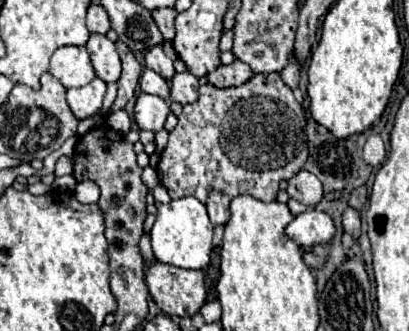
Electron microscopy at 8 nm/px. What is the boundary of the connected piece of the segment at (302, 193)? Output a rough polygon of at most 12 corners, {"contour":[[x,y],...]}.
{"contour":[[303,169],[287,181],[287,193],[307,207],[323,197],[321,181]]}

